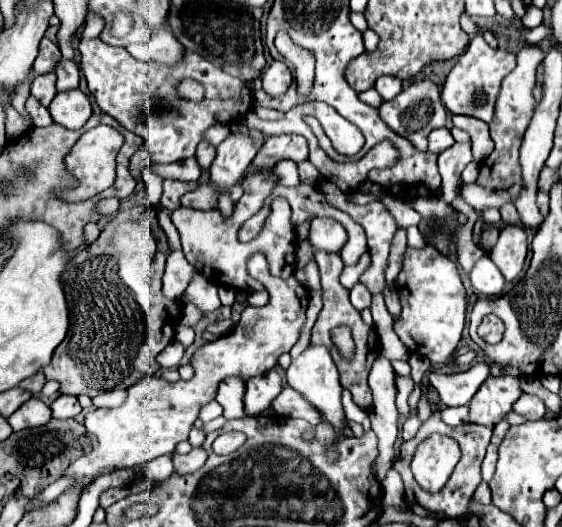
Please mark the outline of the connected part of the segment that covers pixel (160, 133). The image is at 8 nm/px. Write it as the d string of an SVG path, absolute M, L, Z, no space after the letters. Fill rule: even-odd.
M82 39L78 45L80 51L80 69L86 77L88 83L88 91L90 95L96 99L96 105L102 109L102 113L108 113L110 117L114 117L122 127L126 127L128 131L136 133L138 137L144 139L144 147L140 147L130 161L130 173L136 177L136 181L140 181L140 169L150 167L154 163L174 163L174 161L182 161L188 157L194 157L196 145L202 141L202 133L212 127L214 123L234 123L236 119L240 121L244 113L248 113L248 109L252 109L252 93L248 89L246 83L242 83L238 77L232 77L228 73L224 73L220 67L212 65L210 61L202 59L196 53L186 53L184 59L176 65L162 65L162 63L142 63L138 59L134 59L124 47L112 47L108 43L104 43L102 39ZM182 79L196 79L206 87L206 99L202 103L190 103L184 101L176 95L176 83Z

